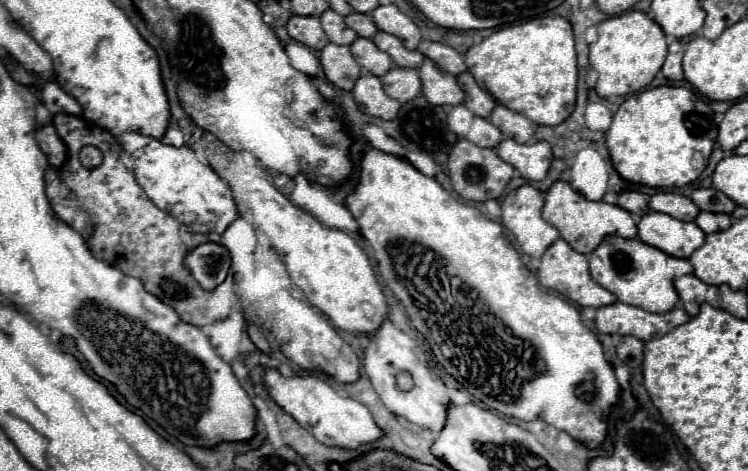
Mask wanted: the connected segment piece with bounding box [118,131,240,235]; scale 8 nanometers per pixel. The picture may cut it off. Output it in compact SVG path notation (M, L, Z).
M134 131L122 133L118 139L120 145L124 149L130 149L136 159L134 175L140 179L140 185L144 185L144 193L154 199L156 207L168 211L172 217L192 227L192 231L222 235L230 223L240 217L228 183L224 183L208 165L200 163L188 145L166 145L160 139L152 139Z

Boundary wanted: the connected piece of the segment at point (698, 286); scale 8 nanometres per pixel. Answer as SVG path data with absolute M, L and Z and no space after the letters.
M694 275L676 277L674 287L676 287L676 291L680 295L680 301L684 303L684 309L688 311L688 315L696 315L696 311L700 309L700 303L710 303L714 307L720 307L718 287L702 283Z

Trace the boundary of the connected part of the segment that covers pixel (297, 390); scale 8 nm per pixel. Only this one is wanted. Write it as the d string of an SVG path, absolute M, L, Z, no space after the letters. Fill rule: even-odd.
M276 367L264 369L264 385L268 395L296 419L306 431L310 431L318 441L338 447L358 447L362 443L376 441L382 437L380 427L374 423L372 413L352 397L342 397L336 389L332 389L324 379L316 375L292 375L284 377Z

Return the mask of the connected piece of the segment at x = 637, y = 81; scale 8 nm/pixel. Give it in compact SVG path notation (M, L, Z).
M632 9L598 23L598 41L590 45L590 65L600 73L596 93L600 97L622 97L652 83L668 53L668 39L662 27L644 11Z

